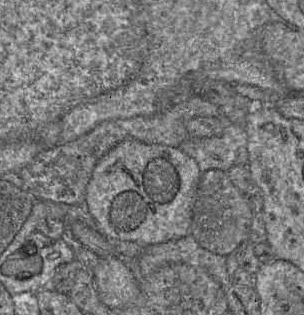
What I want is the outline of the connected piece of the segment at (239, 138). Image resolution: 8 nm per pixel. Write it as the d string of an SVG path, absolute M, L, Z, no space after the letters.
M226 123L221 134L205 138L187 138L178 147L185 154L192 157L203 173L210 169L227 171L229 168L248 163L248 138L244 126Z

